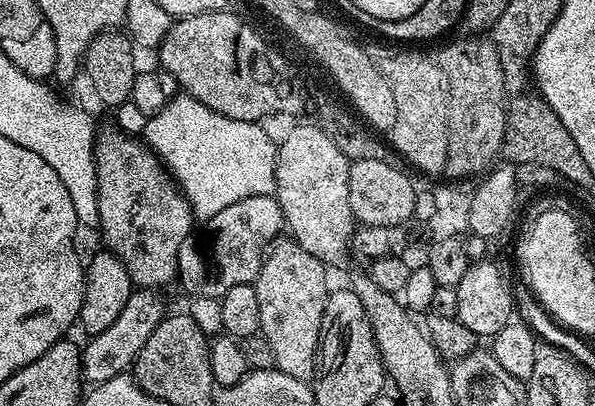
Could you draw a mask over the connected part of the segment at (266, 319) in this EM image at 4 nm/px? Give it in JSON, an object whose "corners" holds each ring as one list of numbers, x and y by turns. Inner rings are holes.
{"corners":[[278,239,268,246,265,261,255,282,259,295,259,323,261,336,271,343,275,367,291,379,309,383,317,370,317,344,321,338,323,311,331,292,325,278,327,266,315,255,303,251,292,239]]}

